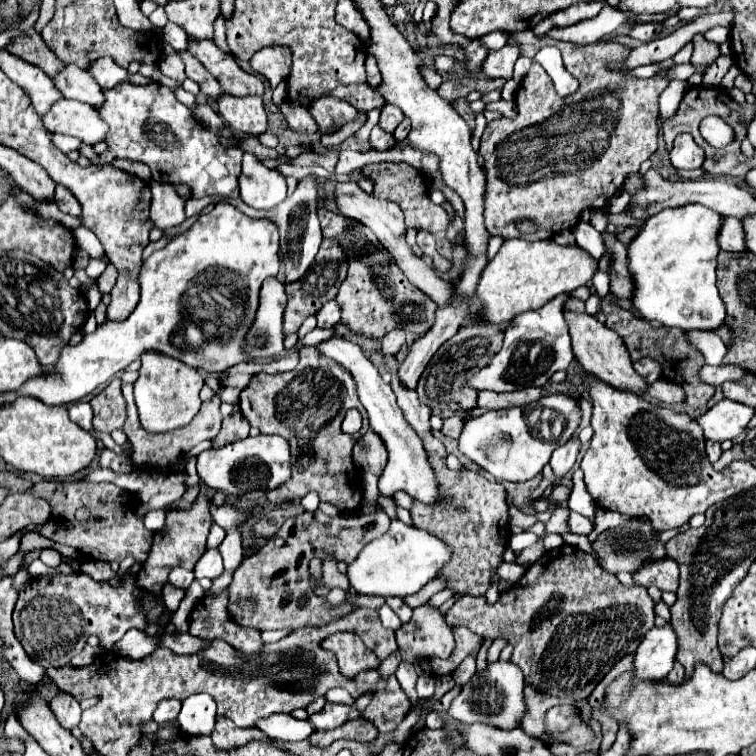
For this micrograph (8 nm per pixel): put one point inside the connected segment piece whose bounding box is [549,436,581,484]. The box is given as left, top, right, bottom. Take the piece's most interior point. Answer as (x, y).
(563, 458)

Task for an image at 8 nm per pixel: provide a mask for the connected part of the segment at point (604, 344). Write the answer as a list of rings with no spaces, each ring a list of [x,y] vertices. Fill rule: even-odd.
[[[563,312],[563,314],[565,314],[565,320],[569,324],[573,354],[589,374],[597,376],[599,380],[605,380],[607,384],[611,384],[617,390],[627,390],[633,394],[647,392],[649,384],[645,382],[645,378],[641,378],[633,370],[629,352],[627,352],[621,336],[617,332],[609,330],[605,324],[601,324],[597,318],[591,318],[589,314],[577,314],[577,312]]]

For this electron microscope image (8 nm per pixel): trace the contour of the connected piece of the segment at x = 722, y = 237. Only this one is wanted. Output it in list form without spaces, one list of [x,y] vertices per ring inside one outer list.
[[[727,216],[723,220],[721,232],[719,232],[719,246],[725,252],[745,252],[745,232],[743,232],[743,222],[737,218]]]

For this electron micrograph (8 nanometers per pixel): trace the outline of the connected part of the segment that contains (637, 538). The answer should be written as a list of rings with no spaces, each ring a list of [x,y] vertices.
[[[633,518],[631,522],[627,522],[625,526],[617,526],[613,530],[605,530],[601,532],[593,542],[591,542],[593,552],[597,554],[597,562],[599,566],[617,576],[619,572],[637,572],[637,568],[641,568],[641,564],[651,564],[657,560],[667,558],[665,552],[665,544],[659,540],[659,534],[653,530],[651,522],[643,522],[639,518]]]

